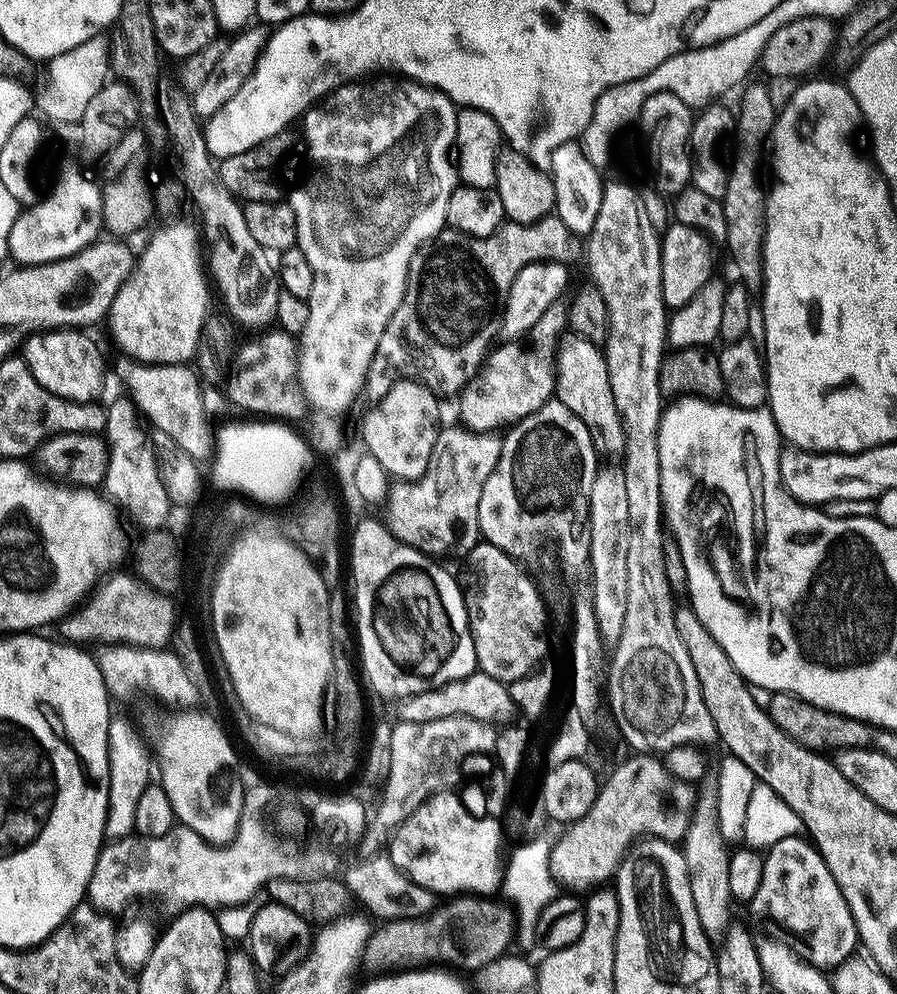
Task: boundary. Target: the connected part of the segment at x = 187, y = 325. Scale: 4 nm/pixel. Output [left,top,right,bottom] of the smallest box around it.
[106,219,210,365]

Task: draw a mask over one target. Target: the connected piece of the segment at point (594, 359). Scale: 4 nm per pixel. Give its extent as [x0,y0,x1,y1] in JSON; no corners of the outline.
[555,335,624,457]

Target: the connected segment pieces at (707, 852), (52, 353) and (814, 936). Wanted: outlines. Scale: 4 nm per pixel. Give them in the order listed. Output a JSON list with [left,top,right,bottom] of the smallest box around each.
[[682,811,734,942],[22,328,104,404],[750,835,858,970]]

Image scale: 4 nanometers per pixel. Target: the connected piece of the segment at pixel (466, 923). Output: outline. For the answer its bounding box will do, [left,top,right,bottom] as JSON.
[363,894,518,970]

